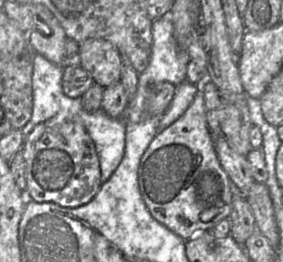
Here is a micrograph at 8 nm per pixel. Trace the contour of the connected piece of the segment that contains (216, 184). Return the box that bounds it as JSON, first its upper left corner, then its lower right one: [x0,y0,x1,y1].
[138,31,233,241]

